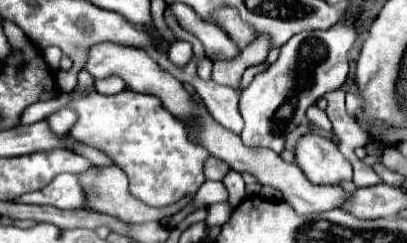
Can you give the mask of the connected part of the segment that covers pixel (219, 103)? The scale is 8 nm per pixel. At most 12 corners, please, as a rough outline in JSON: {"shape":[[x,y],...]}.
{"shape":[[167,55],[157,59],[177,79],[195,87],[209,113],[241,133],[239,93],[197,77],[195,59],[177,69]]}

